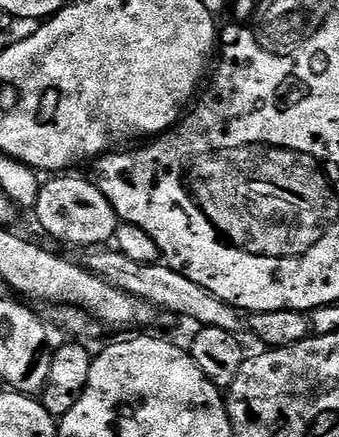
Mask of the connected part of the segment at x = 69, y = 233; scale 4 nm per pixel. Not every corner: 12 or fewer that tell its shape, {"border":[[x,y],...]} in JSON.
{"border":[[52,176],[34,207],[52,238],[111,243],[118,219],[95,181]]}

